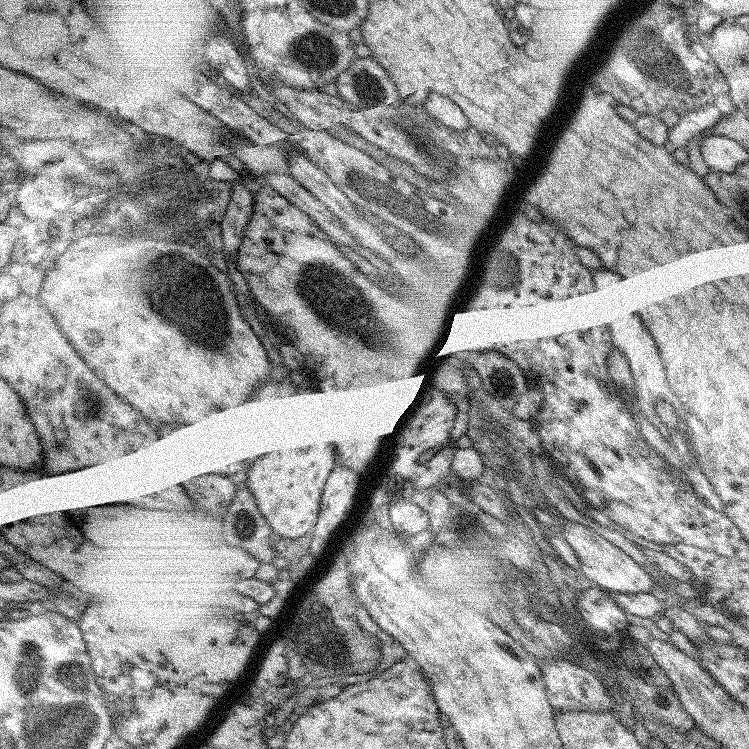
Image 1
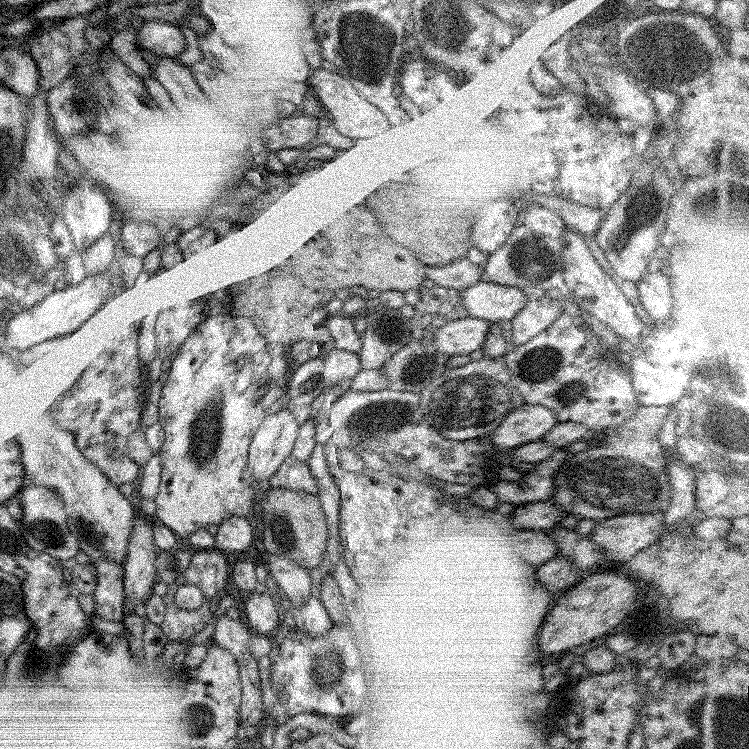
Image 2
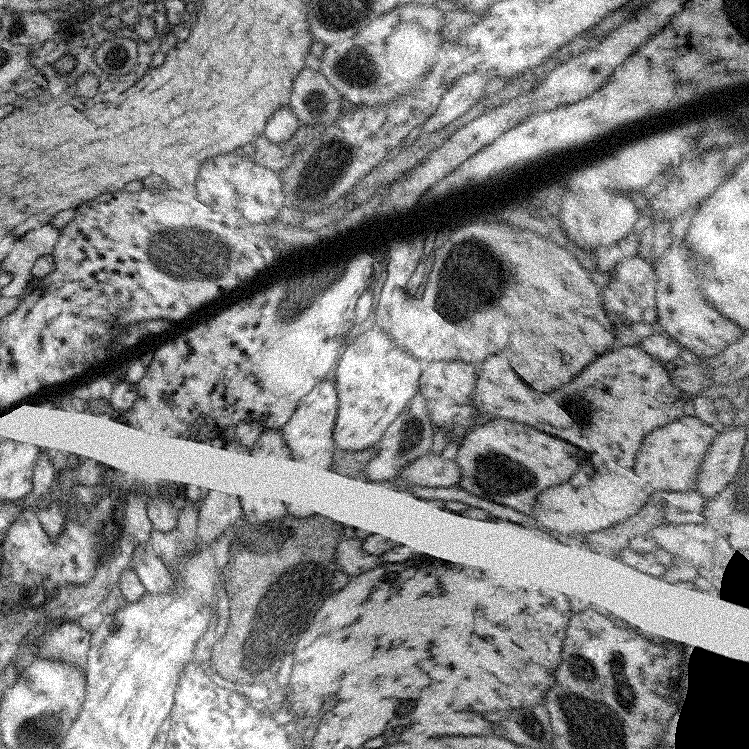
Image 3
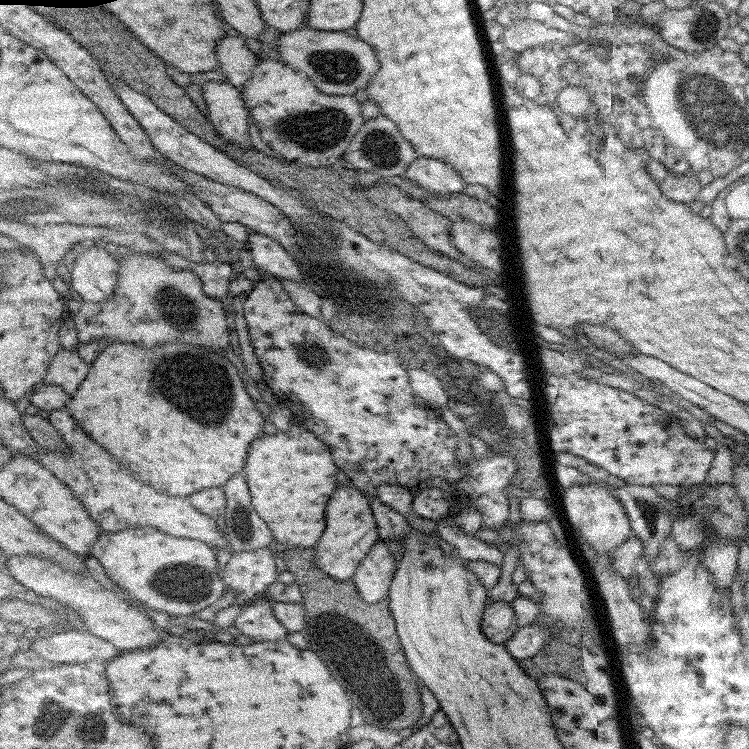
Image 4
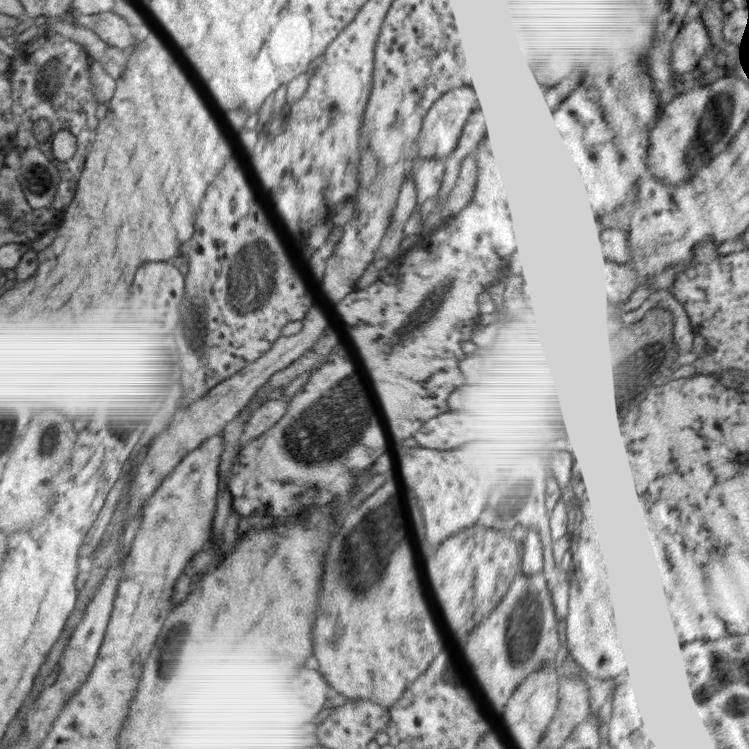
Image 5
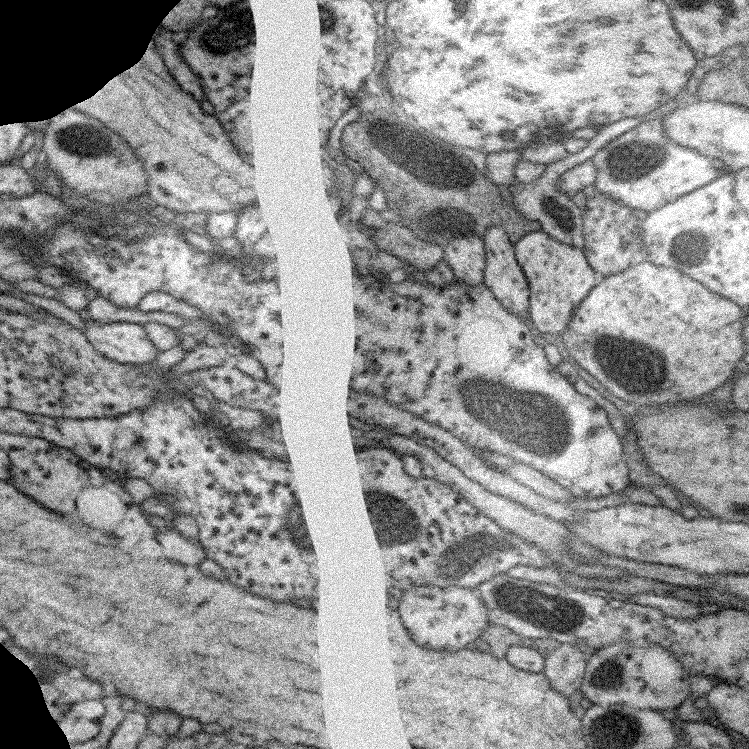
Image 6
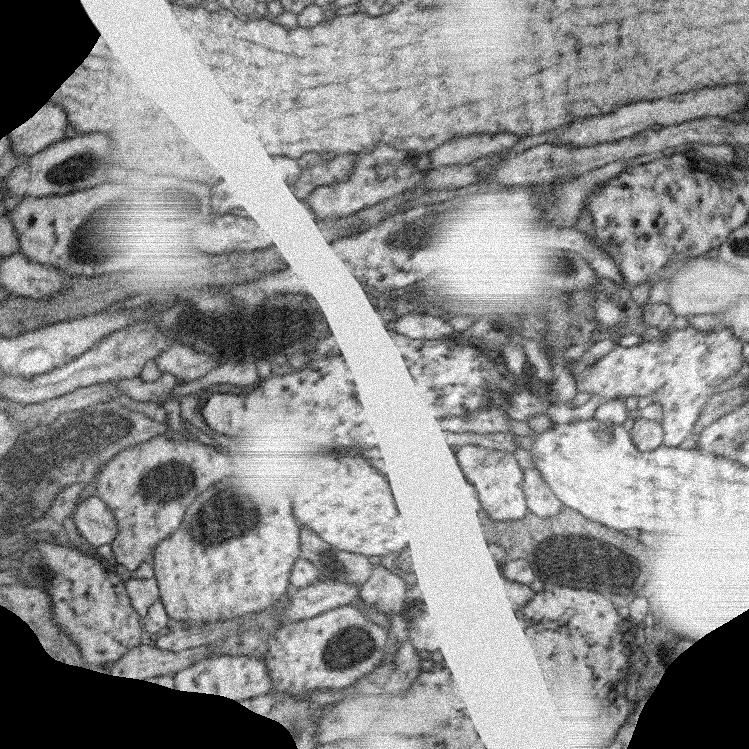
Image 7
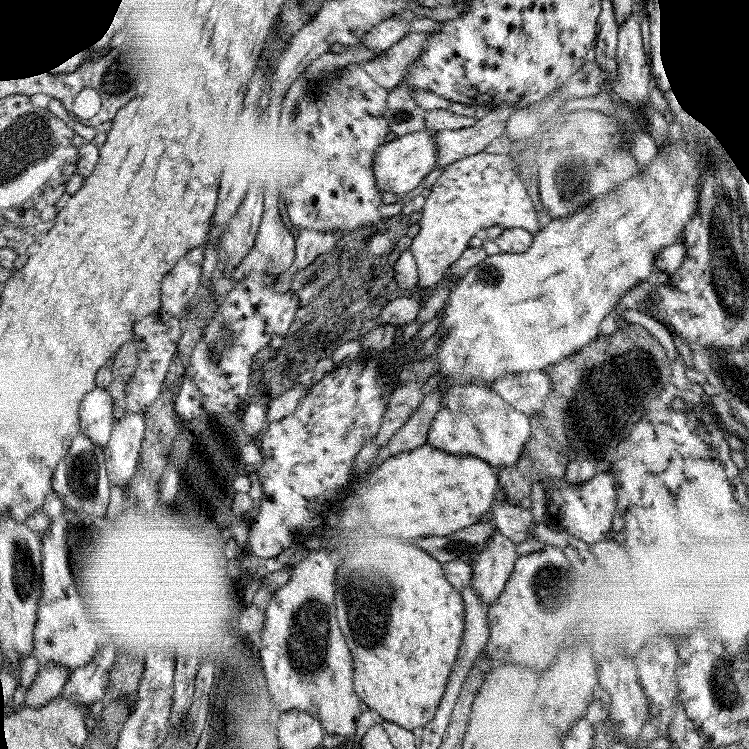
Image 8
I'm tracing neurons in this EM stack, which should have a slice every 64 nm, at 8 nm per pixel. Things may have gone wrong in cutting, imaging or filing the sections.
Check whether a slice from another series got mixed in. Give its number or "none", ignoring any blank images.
2

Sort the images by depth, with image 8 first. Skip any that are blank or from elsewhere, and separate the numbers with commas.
8, 7, 4, 1, 3, 6, 5

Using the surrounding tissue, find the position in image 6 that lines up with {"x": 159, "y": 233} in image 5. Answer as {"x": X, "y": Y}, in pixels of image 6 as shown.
{"x": 310, "y": 644}

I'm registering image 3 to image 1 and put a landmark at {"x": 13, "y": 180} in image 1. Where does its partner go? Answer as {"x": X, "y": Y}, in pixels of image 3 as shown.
{"x": 650, "y": 194}

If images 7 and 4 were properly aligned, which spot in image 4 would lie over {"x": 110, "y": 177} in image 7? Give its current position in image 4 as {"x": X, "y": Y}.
{"x": 343, "y": 92}

